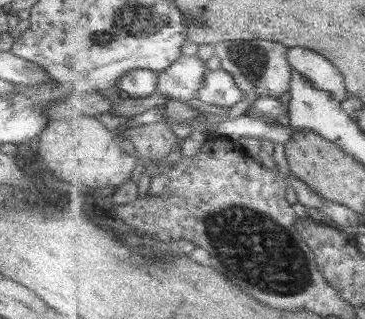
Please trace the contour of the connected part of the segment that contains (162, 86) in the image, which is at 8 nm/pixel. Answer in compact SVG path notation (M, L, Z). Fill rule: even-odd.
M183 55L170 69L158 73L157 87L169 99L198 99L197 92L203 87L208 72L206 62L198 55Z

